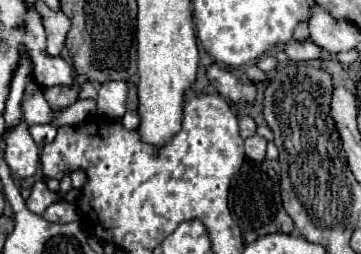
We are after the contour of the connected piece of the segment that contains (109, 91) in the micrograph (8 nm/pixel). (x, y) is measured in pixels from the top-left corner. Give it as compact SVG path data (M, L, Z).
M109 81L99 87L97 111L109 119L121 119L127 111L127 83Z

